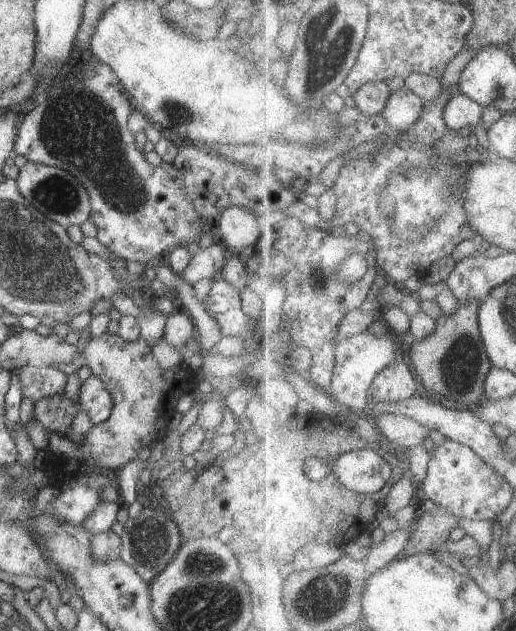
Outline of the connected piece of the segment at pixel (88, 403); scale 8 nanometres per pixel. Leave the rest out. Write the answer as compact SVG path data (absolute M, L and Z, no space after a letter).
M90 375L82 381L78 402L94 425L102 424L110 418L113 409L112 396L104 388L102 380L98 380L96 376Z

